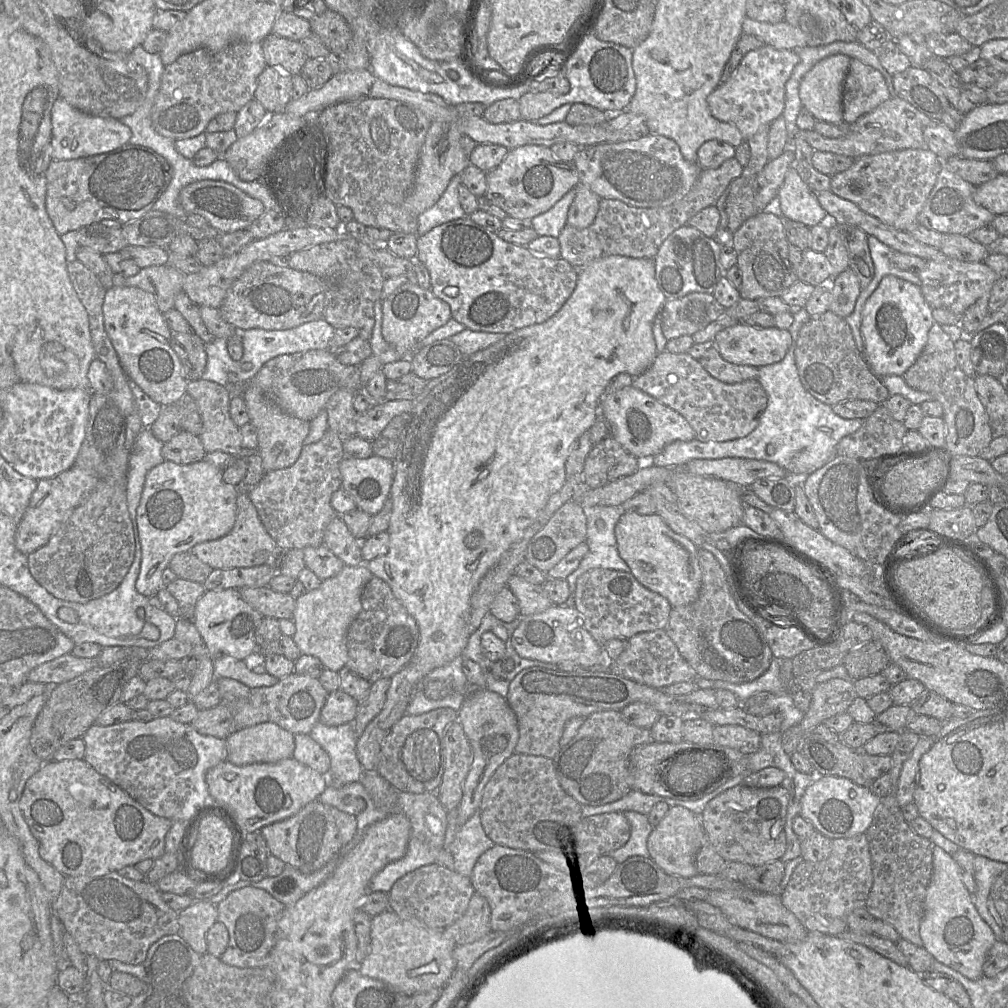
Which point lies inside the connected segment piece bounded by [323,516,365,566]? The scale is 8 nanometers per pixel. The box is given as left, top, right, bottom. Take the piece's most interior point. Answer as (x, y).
(337, 537)

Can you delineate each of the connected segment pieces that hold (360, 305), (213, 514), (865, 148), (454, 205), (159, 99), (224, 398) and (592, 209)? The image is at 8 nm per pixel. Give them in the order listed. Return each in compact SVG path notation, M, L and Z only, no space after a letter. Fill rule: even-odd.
M350 236L299 250L287 260L290 268L314 274L327 283L327 304L323 319L335 329L356 328L358 337L370 340L375 323L374 304L380 298L385 280L374 263L371 247Z
M206 459L187 465L165 460L151 469L136 512L142 552L137 592L155 596L161 589L162 573L174 555L227 535L236 521L238 496L237 489L224 482L223 470Z
M895 96L891 97L872 111L862 115L855 122L851 123L849 132L843 137L827 138L819 134L815 130L798 131L798 135L801 136L804 140L806 140L815 151L831 152L857 159L866 155L875 155L902 149L925 148L926 144L923 137L923 130L926 126L934 122L938 121L932 120L904 99Z
M455 175L438 201L418 215L417 236L426 234L438 225L466 216L458 198L460 184L460 175Z
M236 42L220 52L201 48L181 55L165 67L161 76L160 87L151 111L153 128L160 135L175 141L205 133L208 123L217 115L238 112L246 103L254 99L258 77L266 67L262 42Z
M209 380L188 381L187 395L197 405L203 420L202 432L199 435L206 453L222 451L231 455L243 454L242 435L230 416L231 393L222 385Z
M581 183L573 189L575 189L575 197L569 206L566 224L583 229L594 221L599 210L600 198Z

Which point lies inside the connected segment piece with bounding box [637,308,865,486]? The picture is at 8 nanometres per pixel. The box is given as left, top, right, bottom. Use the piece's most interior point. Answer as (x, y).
(798, 432)

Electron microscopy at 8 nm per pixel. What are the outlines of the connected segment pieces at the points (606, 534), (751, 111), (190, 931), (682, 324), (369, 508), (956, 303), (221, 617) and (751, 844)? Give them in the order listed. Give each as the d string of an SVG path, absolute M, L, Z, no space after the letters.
M587 506L583 508L587 518L585 541L589 549L579 566L566 578L569 597L562 604L574 607L577 579L585 572L594 569L612 569L630 572L627 563L620 557L615 535L615 526L624 513L620 506Z
M769 45L746 53L735 73L720 83L707 97L711 115L719 121L734 124L745 141L761 127L766 127L782 115L785 107L785 84L800 58L792 50Z
M198 900L178 912L180 931L188 945L198 954L207 953L206 933L217 921L217 905L209 900Z
M693 292L675 300L666 300L659 315L667 340L693 335L725 315L725 309L712 294Z
M371 456L368 458L343 458L340 463L342 489L346 490L354 499L358 509L374 516L384 506L390 495L394 467L390 459Z
M955 258L944 261L927 260L926 265L916 273L924 299L932 309L947 309L956 315L963 313L980 297L989 294L1000 278L984 262L966 262Z
M229 588L206 591L195 605L192 622L213 658L229 655L244 661L257 650L255 632L262 619L263 616L242 599L239 589Z
M745 784L728 789L711 800L700 815L706 838L726 862L740 862L753 867L779 860L786 851L785 824L789 802L788 791L780 786L753 788Z

